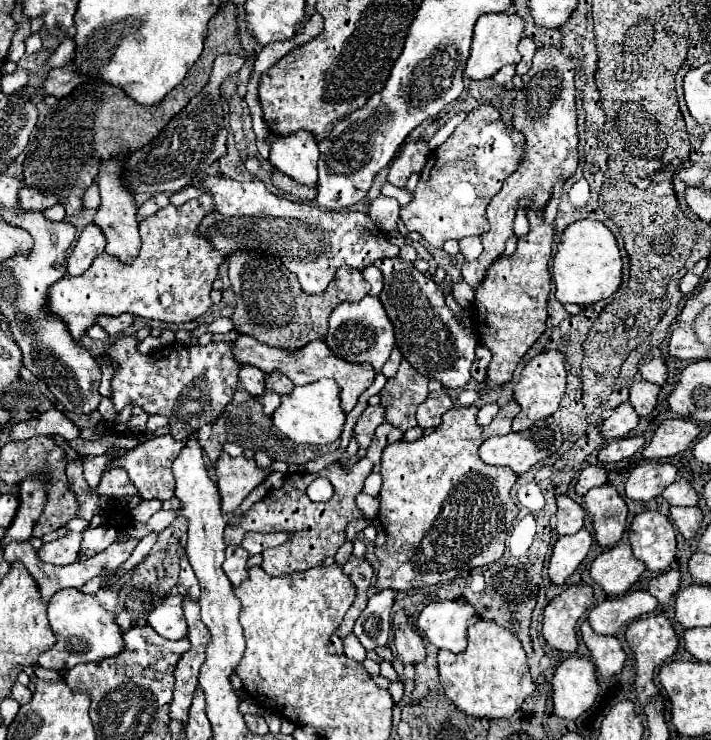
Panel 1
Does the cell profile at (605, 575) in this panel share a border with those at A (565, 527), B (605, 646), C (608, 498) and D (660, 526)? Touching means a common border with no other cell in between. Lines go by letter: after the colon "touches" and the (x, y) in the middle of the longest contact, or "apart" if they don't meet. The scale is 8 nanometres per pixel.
A: apart
B: apart
C: touches (612, 546)
D: touches (635, 556)

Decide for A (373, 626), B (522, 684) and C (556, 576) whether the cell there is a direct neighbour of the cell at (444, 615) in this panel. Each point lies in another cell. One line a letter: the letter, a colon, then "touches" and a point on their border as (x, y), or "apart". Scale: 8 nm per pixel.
A: apart
B: touches (466, 641)
C: apart

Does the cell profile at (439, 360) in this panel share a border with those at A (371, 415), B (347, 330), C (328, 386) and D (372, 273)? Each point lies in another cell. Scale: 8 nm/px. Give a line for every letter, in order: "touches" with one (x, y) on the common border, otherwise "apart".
A: apart
B: touches (388, 319)
C: apart
D: touches (382, 277)

